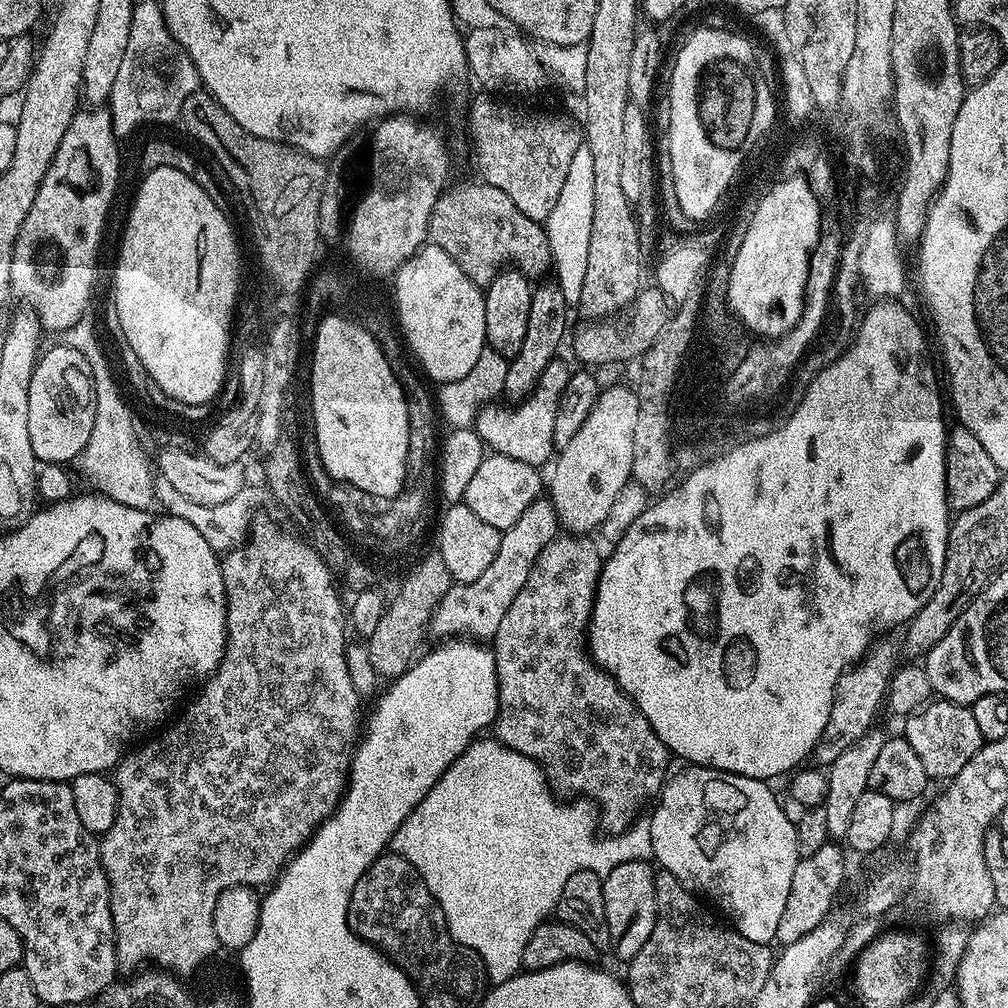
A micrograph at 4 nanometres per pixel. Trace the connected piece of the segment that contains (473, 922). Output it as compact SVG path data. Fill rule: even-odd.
M495 738L484 739L473 740L472 745L444 771L440 781L429 790L426 798L422 798L420 805L409 814L406 822L402 822L402 826L393 834L390 848L395 855L406 858L406 862L410 862L414 870L418 870L430 894L434 894L438 906L442 906L442 914L446 914L446 922L453 940L469 953L476 952L477 958L484 963L485 974L492 979L493 985L498 985L514 978L521 971L522 950L526 950L526 942L530 942L530 934L534 934L534 930L538 930L538 926L545 923L557 911L565 888L573 883L572 876L591 874L603 878L610 874L610 870L614 870L614 866L622 866L622 862L648 860L652 856L652 839L650 838L652 821L648 818L637 818L620 835L598 834L598 809L595 803L583 798L572 798L567 802L558 798L540 763L526 758L526 754L518 754L518 750L510 750Z

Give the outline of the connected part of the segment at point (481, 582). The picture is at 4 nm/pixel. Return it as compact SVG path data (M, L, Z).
M551 499L535 500L526 508L522 518L514 522L514 526L501 531L498 554L494 562L490 562L490 567L479 578L474 578L474 582L453 583L452 588L446 590L426 629L427 635L444 636L440 638L495 638L502 617L506 610L510 610L510 602L514 602L518 590L526 586L526 578L530 578L530 570L534 570L538 554L542 554L542 550L546 550L548 543L557 535L558 521Z

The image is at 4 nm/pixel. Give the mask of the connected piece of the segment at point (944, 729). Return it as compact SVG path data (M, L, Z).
M943 698L925 703L905 720L908 721L904 724L902 735L910 742L910 746L914 746L914 754L918 754L926 774L933 781L951 780L958 774L958 770L962 770L962 766L966 766L966 762L970 762L970 758L974 758L974 754L978 754L986 742L982 730L978 730L978 722L974 722L971 707Z

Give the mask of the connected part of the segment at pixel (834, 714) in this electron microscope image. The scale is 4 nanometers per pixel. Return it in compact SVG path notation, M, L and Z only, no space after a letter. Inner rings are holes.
M885 634L873 643L866 655L855 666L848 669L836 684L836 693L830 706L830 718L822 730L814 749L817 765L830 766L840 754L850 750L875 724L876 711L885 703L888 681L902 660L902 644L892 634Z

